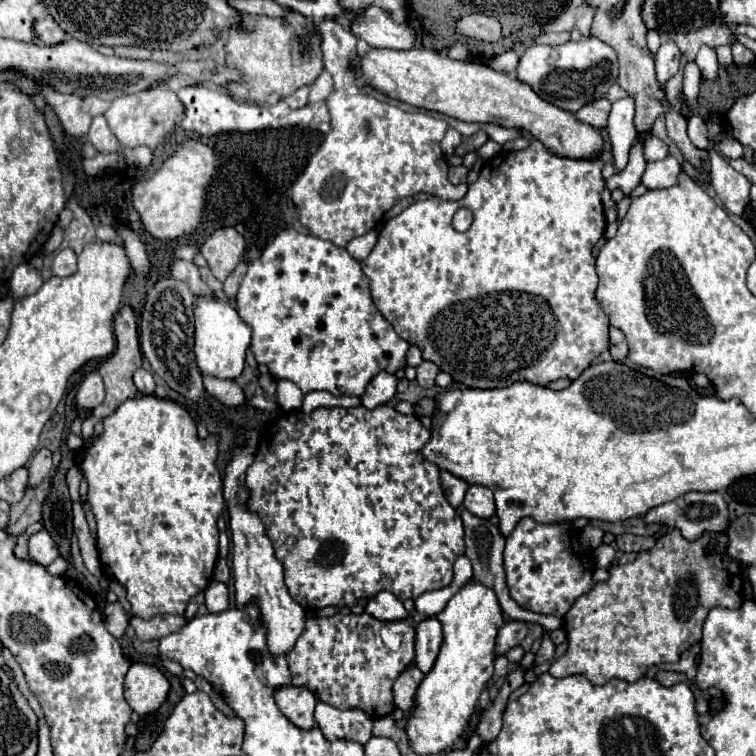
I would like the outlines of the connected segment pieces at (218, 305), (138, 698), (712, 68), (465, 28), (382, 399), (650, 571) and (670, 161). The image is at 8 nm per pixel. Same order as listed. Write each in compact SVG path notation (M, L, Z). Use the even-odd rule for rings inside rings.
M196 296L194 302L194 354L202 374L216 378L238 378L244 370L246 350L252 338L252 328L238 316L230 302L218 296Z
M132 664L124 678L124 698L140 716L156 712L166 700L168 690L166 676L148 664Z
M700 46L696 54L696 64L702 70L702 76L708 80L714 80L718 76L718 60L716 60L716 50L710 46Z
M466 14L456 20L454 30L462 36L478 38L484 42L498 42L500 40L500 22L486 14Z
M382 370L380 374L376 374L376 378L372 378L372 382L368 384L368 388L362 396L362 406L372 410L372 408L392 400L396 394L396 382L398 382L396 376L390 372Z
M674 528L672 532L660 536L658 542L656 542L656 546L654 546L652 550L640 552L634 562L612 566L612 568L608 570L610 578L608 578L606 582L596 582L594 588L592 588L588 594L582 594L582 596L574 602L574 606L568 610L568 614L564 616L564 630L566 630L566 634L568 634L568 650L566 650L558 660L552 662L552 666L550 666L548 672L550 672L552 676L556 676L556 678L564 678L564 676L570 676L570 674L582 674L582 676L588 678L592 684L600 686L600 684L606 684L606 682L612 680L612 678L626 680L626 682L636 682L636 680L640 680L640 678L646 676L646 670L648 670L650 666L656 666L656 664L660 664L660 662L676 662L676 660L679 660L684 650L688 650L690 646L694 646L696 642L700 642L704 618L708 616L708 612L710 612L712 608L722 606L722 608L738 610L738 608L742 606L742 566L740 566L734 558L730 558L730 556L726 554L726 544L728 544L728 536L726 536L726 534L702 534L702 538L698 538L698 540L686 540L686 538L680 534L680 530ZM710 542L714 542L716 548L708 552L708 544L710 544Z
M666 156L658 162L648 162L644 176L640 178L640 184L644 184L648 190L654 188L670 188L678 182L678 174L682 172L680 162L674 156Z

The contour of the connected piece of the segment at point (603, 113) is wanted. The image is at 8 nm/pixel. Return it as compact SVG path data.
M598 98L596 102L590 102L588 106L582 106L574 116L582 122L582 124L590 124L594 128L604 128L608 114L610 114L610 102L606 98Z

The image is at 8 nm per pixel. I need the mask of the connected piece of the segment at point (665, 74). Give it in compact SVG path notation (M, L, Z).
M664 40L660 46L654 62L656 62L656 80L664 86L680 68L680 48L676 46L674 40Z

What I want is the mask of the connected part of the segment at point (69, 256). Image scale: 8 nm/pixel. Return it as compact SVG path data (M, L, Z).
M70 248L60 250L60 252L54 256L52 272L54 272L54 276L60 276L60 278L72 276L72 274L76 272L76 254L74 254L74 250L70 250Z

